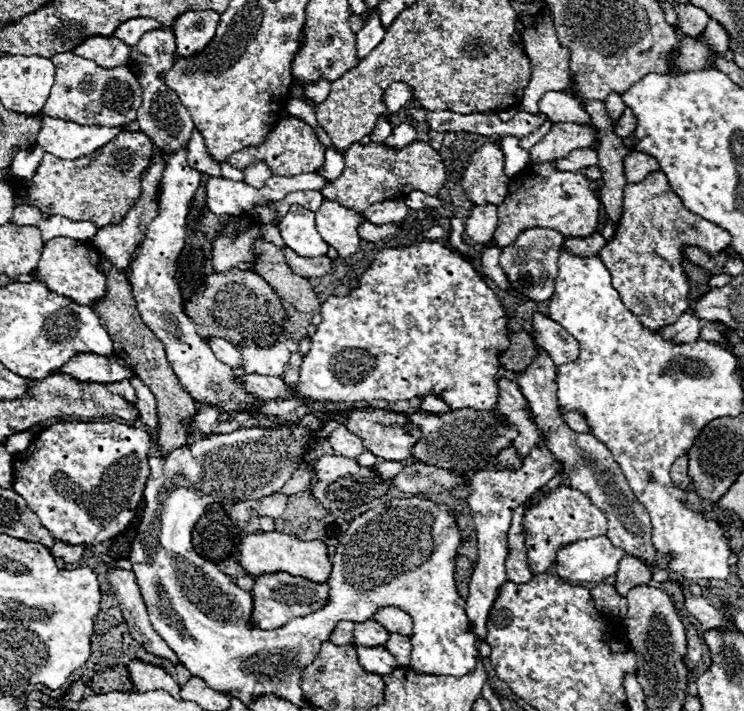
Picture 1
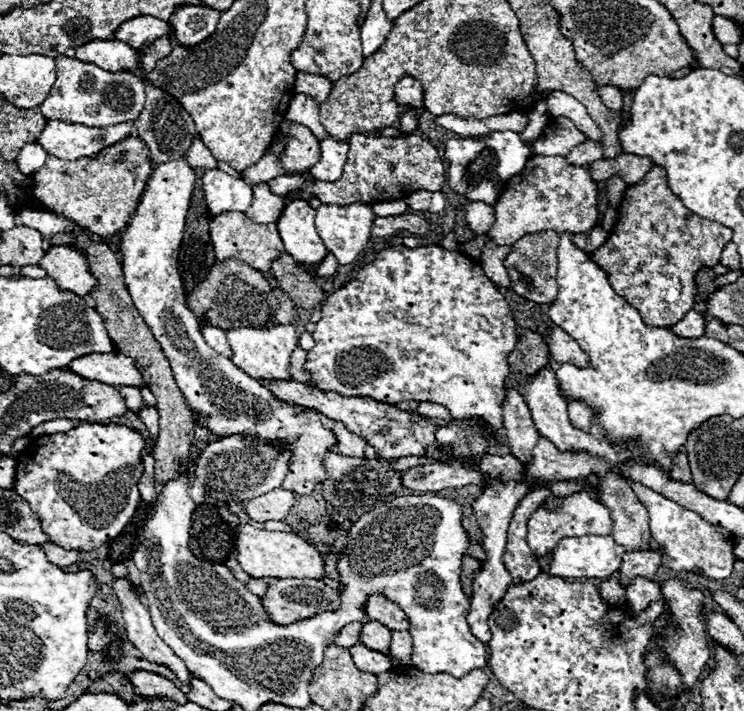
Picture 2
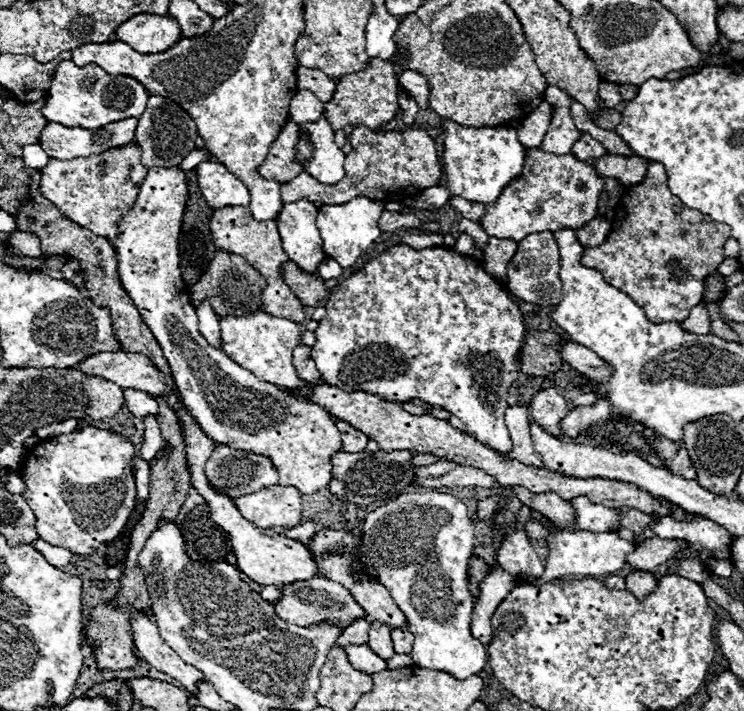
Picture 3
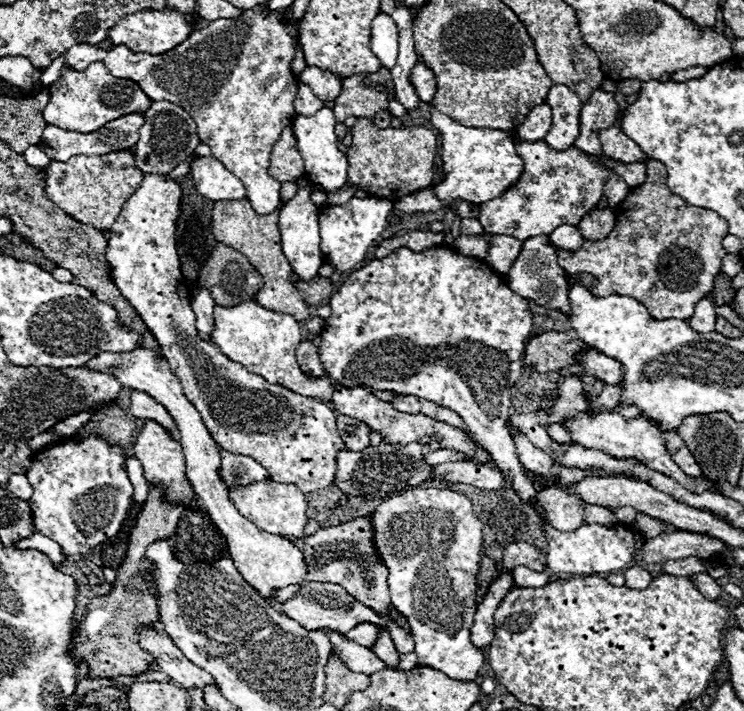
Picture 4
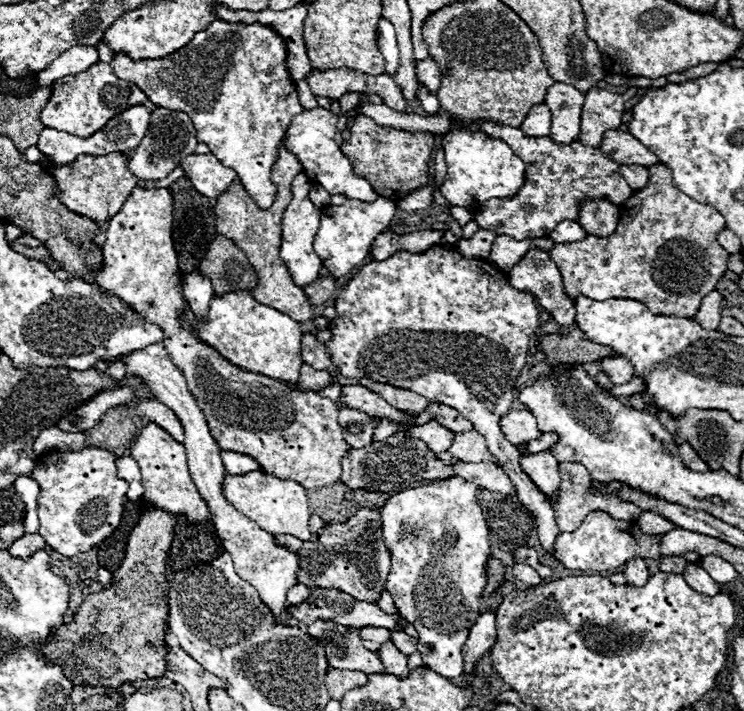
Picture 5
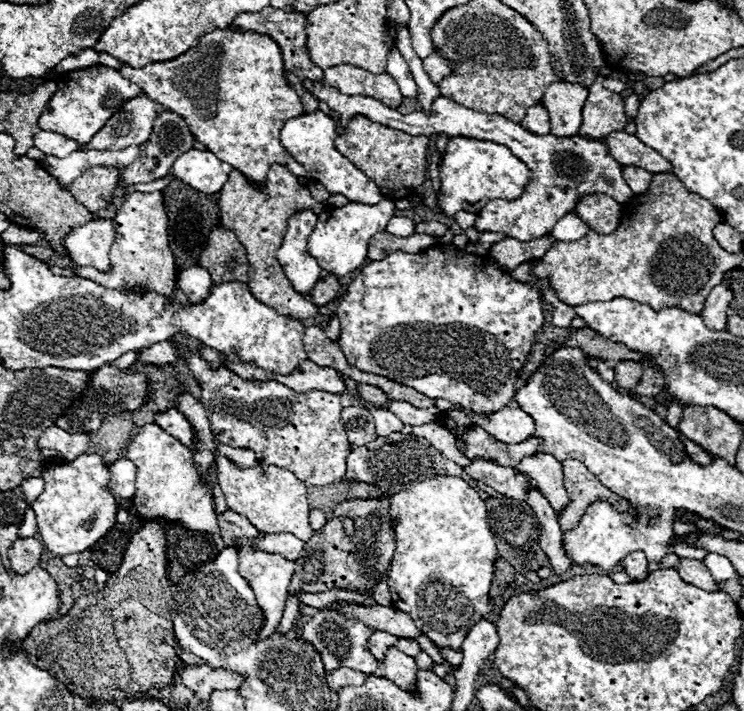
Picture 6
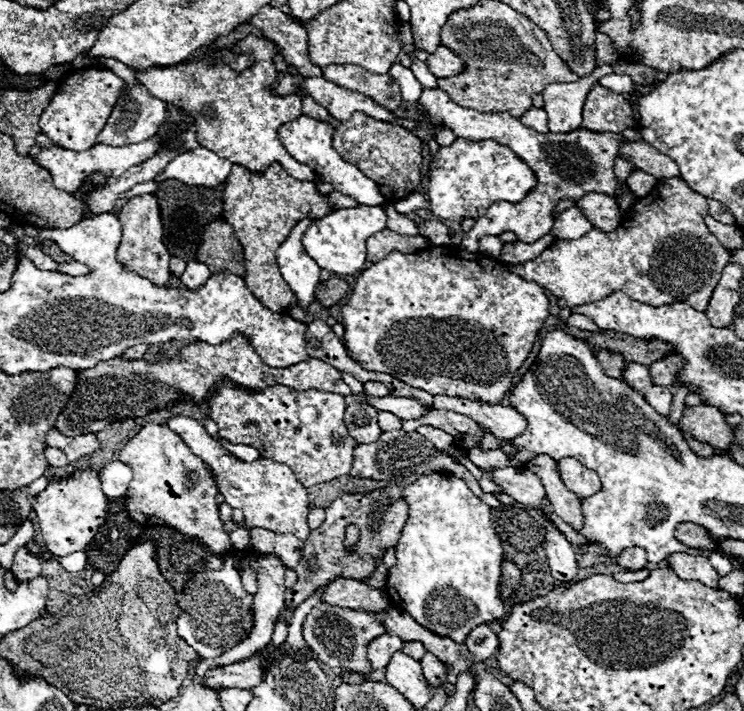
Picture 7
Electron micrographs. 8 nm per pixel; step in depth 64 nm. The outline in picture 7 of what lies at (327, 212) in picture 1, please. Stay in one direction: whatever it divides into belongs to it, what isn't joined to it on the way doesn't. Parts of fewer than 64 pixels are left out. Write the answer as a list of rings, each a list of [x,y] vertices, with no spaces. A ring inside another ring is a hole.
[[[358,204],[352,208],[340,208],[320,220],[314,220],[302,238],[302,244],[306,248],[306,254],[310,254],[322,270],[334,274],[356,274],[362,272],[366,264],[366,240],[386,228],[386,220],[388,216],[382,206]]]

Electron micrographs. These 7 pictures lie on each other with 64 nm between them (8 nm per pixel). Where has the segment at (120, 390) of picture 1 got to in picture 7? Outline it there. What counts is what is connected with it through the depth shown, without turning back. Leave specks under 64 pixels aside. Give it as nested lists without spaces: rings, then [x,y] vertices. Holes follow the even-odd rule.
[[[176,414],[172,418],[166,420],[166,428],[170,428],[172,432],[176,432],[188,448],[192,448],[192,452],[196,456],[200,456],[204,462],[208,462],[216,474],[216,486],[220,490],[220,494],[224,494],[226,504],[232,508],[242,510],[246,524],[250,524],[250,528],[264,528],[270,532],[284,532],[284,534],[294,534],[300,540],[306,540],[310,534],[308,528],[308,492],[306,488],[296,480],[296,476],[290,472],[288,466],[266,460],[266,458],[258,458],[254,462],[240,462],[234,460],[234,456],[230,456],[220,444],[218,440],[214,440],[212,436],[208,436],[208,432],[204,430],[204,426],[188,416]]]

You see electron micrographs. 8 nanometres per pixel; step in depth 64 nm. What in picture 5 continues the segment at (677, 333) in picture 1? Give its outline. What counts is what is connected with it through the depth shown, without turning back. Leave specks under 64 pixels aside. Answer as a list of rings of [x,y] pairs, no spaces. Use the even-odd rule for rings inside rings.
[[[710,292],[708,296],[702,298],[698,314],[694,316],[694,320],[704,328],[704,330],[718,330],[720,318],[722,318],[722,294],[720,292]]]

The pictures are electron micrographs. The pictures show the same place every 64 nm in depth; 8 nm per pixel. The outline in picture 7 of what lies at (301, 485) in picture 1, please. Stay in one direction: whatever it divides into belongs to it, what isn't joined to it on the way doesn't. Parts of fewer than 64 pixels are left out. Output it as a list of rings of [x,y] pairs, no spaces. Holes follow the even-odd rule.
[[[142,194],[130,198],[124,208],[118,214],[118,220],[122,224],[122,238],[118,244],[118,262],[126,268],[136,272],[138,276],[150,280],[156,286],[168,286],[170,282],[170,252],[164,244],[164,228],[162,228],[162,216],[158,198],[154,194]],[[70,262],[70,264],[60,264],[58,266],[60,272],[68,274],[68,276],[86,276],[86,268],[80,262]],[[224,380],[222,386],[214,392],[208,394],[208,416],[210,420],[214,420],[218,424],[218,436],[228,440],[230,444],[246,444],[246,446],[254,446],[260,454],[260,458],[268,458],[268,460],[276,460],[280,464],[286,464],[294,476],[298,476],[298,480],[310,488],[316,486],[320,482],[330,482],[334,478],[340,478],[344,474],[350,472],[352,468],[352,456],[354,456],[354,438],[350,438],[346,424],[344,424],[344,396],[342,394],[332,394],[332,392],[324,392],[324,390],[306,390],[306,392],[298,392],[298,390],[290,390],[284,388],[280,384],[268,386],[264,390],[246,390],[236,386],[230,380]]]

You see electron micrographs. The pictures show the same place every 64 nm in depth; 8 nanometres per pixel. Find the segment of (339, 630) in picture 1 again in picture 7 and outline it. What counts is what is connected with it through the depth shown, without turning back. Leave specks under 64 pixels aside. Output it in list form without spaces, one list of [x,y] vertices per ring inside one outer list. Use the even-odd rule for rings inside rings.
[[[382,634],[382,636],[376,636],[370,646],[368,646],[368,652],[370,652],[370,662],[372,662],[372,668],[374,670],[384,670],[384,666],[390,662],[390,654],[398,652],[402,648],[402,640],[398,636],[390,636],[390,634]]]

